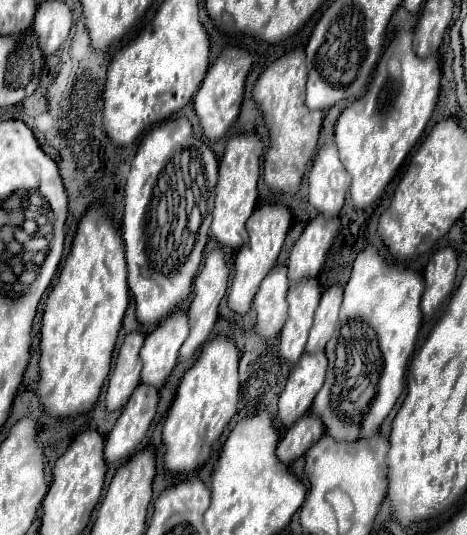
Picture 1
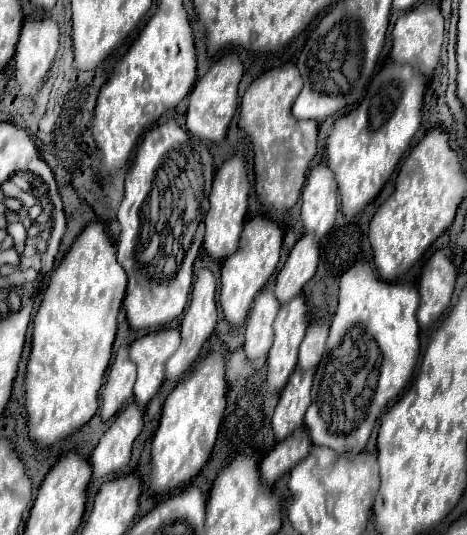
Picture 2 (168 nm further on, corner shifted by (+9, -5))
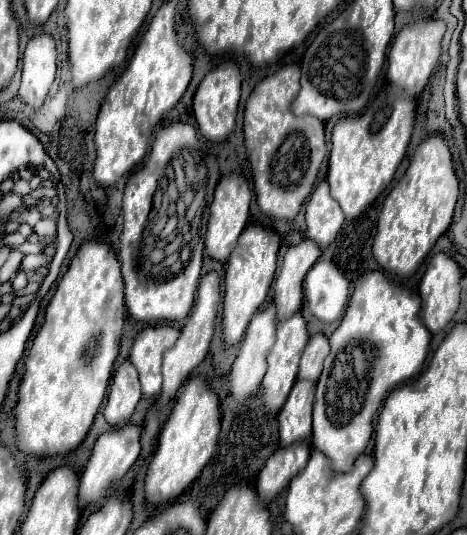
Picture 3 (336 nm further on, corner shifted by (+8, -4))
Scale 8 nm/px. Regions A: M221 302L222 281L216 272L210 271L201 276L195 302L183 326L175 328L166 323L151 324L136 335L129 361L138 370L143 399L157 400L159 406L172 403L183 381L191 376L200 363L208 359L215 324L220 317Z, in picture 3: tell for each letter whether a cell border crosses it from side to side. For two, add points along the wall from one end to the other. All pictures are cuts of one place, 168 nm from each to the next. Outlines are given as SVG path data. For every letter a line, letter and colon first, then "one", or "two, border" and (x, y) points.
A: two, border (180, 328), (179, 337), (162, 355), (160, 366), (162, 382), (157, 400)

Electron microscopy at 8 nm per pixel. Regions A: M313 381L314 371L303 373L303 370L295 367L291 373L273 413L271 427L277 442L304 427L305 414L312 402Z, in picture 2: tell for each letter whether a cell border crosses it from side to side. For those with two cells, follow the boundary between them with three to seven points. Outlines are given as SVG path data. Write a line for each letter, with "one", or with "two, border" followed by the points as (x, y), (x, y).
A: one

